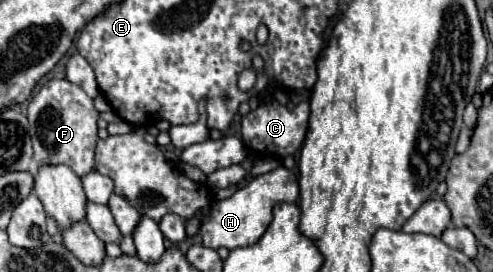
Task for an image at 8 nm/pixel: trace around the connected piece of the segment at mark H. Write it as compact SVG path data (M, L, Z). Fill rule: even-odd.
M279 166L273 172L255 176L245 188L239 188L233 196L225 198L225 200L217 200L211 206L209 216L205 216L199 226L199 236L203 240L203 246L213 248L213 250L225 246L225 248L233 250L233 248L255 244L263 236L263 232L267 230L267 226L273 218L273 214L271 214L273 206L277 202L297 202L297 198L299 198L297 178L285 166Z

